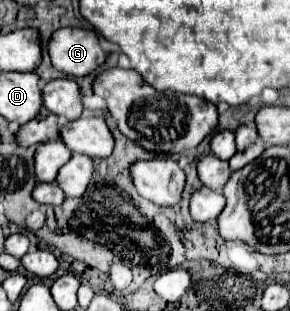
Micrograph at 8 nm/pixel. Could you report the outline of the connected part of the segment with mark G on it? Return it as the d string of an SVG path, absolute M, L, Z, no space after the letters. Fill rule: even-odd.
M57 29L49 41L49 55L53 67L69 77L85 77L107 61L101 35L93 29Z

